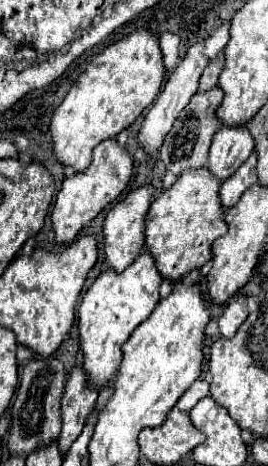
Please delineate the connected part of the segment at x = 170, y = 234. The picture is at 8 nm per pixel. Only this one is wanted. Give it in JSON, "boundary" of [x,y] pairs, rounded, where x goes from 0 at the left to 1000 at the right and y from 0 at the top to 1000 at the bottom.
{"boundary":[[[694,363],[694,371],[567,436],[545,466],[545,534],[575,547],[604,594],[672,603],[701,582],[791,556],[791,521],[851,491],[813,410],[821,388],[784,363]]]}

